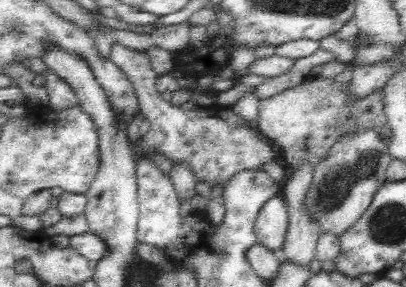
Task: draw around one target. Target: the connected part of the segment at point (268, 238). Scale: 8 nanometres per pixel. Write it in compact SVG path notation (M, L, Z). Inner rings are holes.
M276 193L259 208L254 223L258 243L275 252L280 252L288 225L289 214L285 198L281 193Z

